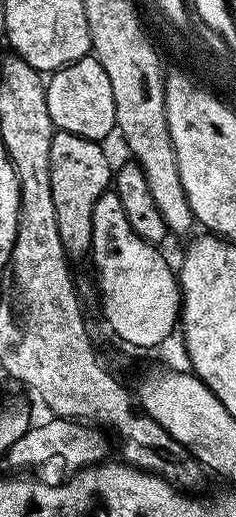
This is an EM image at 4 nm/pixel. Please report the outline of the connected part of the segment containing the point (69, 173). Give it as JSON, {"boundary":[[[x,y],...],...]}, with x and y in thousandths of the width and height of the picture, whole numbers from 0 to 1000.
{"boundary":[[[242,253],[237,263],[220,267],[212,280],[212,368],[229,373],[229,412],[246,418],[246,458],[263,458],[263,474],[292,495],[322,497],[322,493],[369,495],[390,482],[390,414],[398,412],[398,397],[415,389],[415,381],[432,381],[441,369],[462,368],[466,356],[483,346],[479,317],[458,317],[458,300],[436,292],[428,279],[403,269],[352,269],[314,257],[280,257],[275,253]]]}

